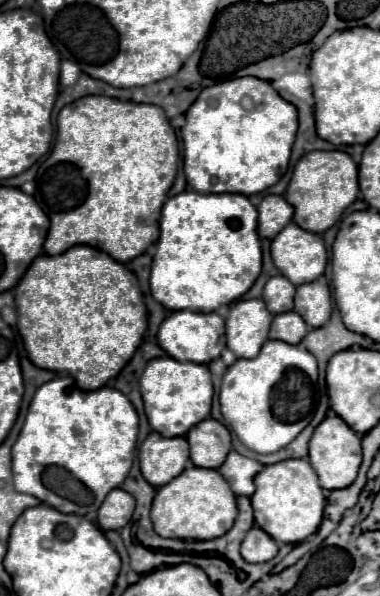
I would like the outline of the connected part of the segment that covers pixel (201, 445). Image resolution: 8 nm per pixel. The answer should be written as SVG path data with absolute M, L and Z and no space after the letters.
M211 417L197 423L187 433L187 441L191 445L191 461L205 469L219 469L231 451L231 433L223 423Z

